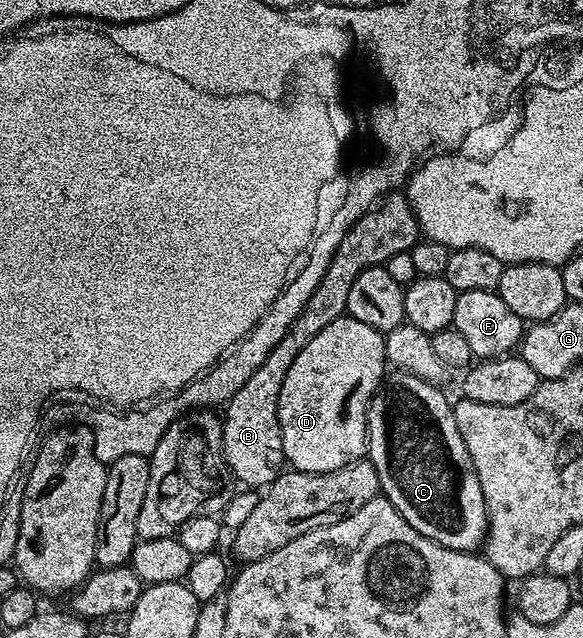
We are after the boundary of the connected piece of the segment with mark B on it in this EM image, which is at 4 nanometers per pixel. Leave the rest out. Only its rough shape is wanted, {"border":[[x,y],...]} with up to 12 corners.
{"border":[[398,190],[346,231],[320,286],[256,374],[224,405],[239,485],[283,471],[278,395],[296,354],[346,315],[364,270],[410,252]]}

